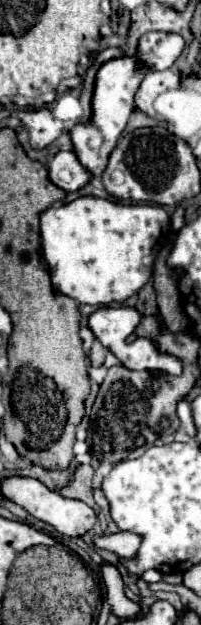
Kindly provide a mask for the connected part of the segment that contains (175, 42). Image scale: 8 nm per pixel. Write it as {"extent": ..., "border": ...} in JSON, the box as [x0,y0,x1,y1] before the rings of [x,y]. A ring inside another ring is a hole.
{"extent":[139,31,185,69],"border":[[[151,31],[141,37],[139,59],[143,59],[153,69],[167,69],[181,55],[185,41],[175,33]]]}

